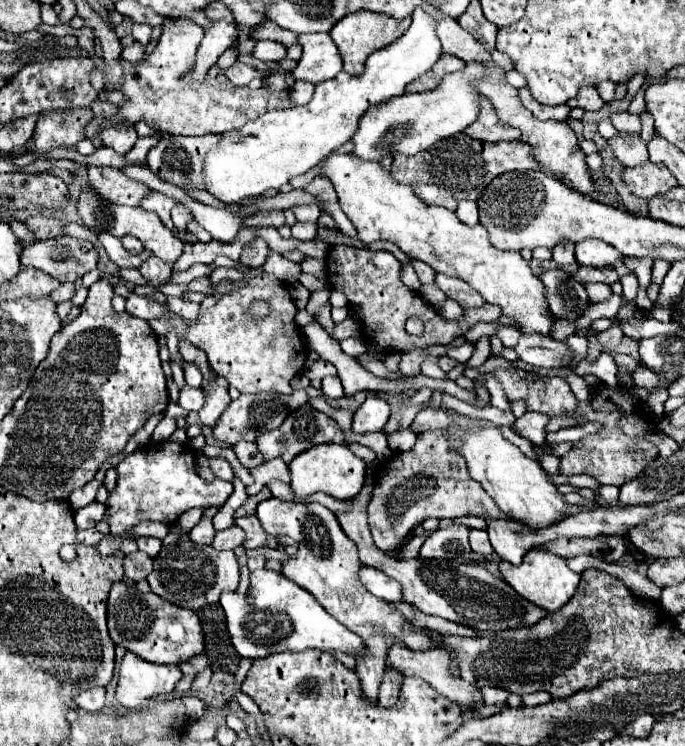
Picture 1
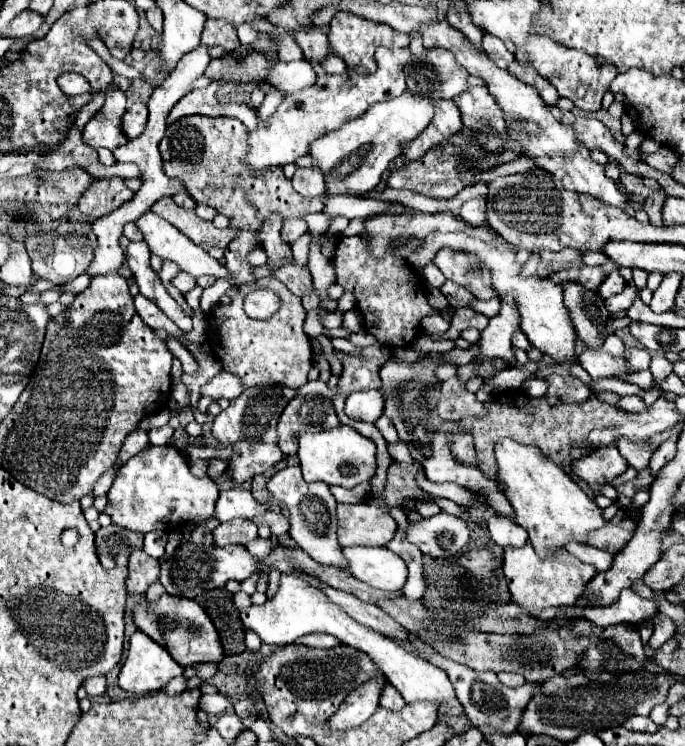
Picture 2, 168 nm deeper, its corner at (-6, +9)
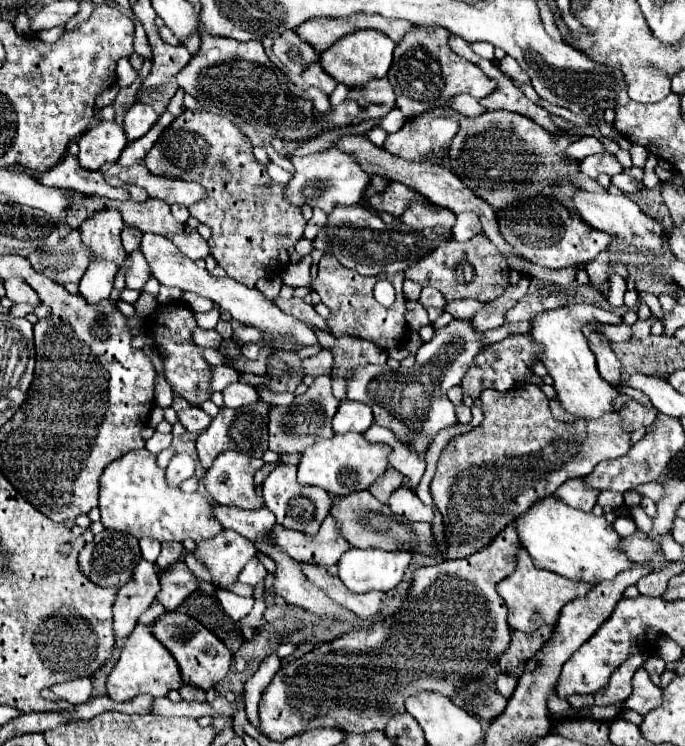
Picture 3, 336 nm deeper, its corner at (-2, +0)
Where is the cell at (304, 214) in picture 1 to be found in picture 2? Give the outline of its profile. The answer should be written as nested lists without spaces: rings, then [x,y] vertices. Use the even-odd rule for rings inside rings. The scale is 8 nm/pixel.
[[[184,116],[166,128],[166,134],[160,142],[164,172],[172,178],[180,178],[188,194],[196,202],[208,204],[218,212],[230,216],[230,226],[240,228],[238,236],[230,242],[224,254],[228,278],[232,278],[232,282],[228,282],[228,278],[222,278],[204,290],[200,298],[200,306],[204,312],[210,312],[210,308],[218,304],[220,296],[224,296],[228,288],[254,282],[252,266],[246,262],[246,256],[252,248],[258,246],[260,240],[256,238],[256,232],[272,212],[278,212],[284,220],[288,220],[288,218],[302,218],[312,212],[322,212],[324,208],[322,198],[300,196],[280,168],[272,168],[266,170],[262,176],[254,176],[246,166],[242,166],[242,158],[248,152],[246,136],[248,136],[246,126],[236,118]]]

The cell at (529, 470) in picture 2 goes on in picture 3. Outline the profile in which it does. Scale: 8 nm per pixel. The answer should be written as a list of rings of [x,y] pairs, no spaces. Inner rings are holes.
[[[546,497],[538,501],[528,513],[516,519],[518,537],[522,545],[528,549],[538,567],[558,573],[572,581],[584,581],[590,587],[604,579],[614,579],[618,573],[634,567],[634,563],[624,557],[620,551],[622,537],[616,535],[614,527],[604,519],[592,513],[582,513],[572,507],[564,507],[560,499]]]

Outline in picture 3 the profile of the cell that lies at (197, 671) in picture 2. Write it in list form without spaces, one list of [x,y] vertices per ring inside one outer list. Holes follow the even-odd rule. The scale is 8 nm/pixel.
[[[182,685],[180,689],[180,695],[184,701],[196,701],[196,703],[204,703],[206,701],[206,693],[198,687],[188,687],[188,685]]]

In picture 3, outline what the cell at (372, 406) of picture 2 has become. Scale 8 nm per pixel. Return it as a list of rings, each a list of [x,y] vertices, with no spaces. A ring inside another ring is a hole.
[[[342,399],[336,415],[332,417],[332,429],[334,433],[364,433],[370,425],[374,423],[372,411],[368,405],[358,403],[358,401],[348,401]]]

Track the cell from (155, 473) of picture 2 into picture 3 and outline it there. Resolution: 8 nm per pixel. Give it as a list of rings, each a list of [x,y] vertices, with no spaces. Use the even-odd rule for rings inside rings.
[[[148,449],[128,451],[116,463],[110,463],[100,477],[100,513],[102,525],[112,531],[130,533],[136,539],[152,537],[158,541],[192,539],[196,543],[214,537],[222,527],[212,517],[212,503],[200,493],[182,493],[168,487],[164,471],[156,465],[156,455]]]

